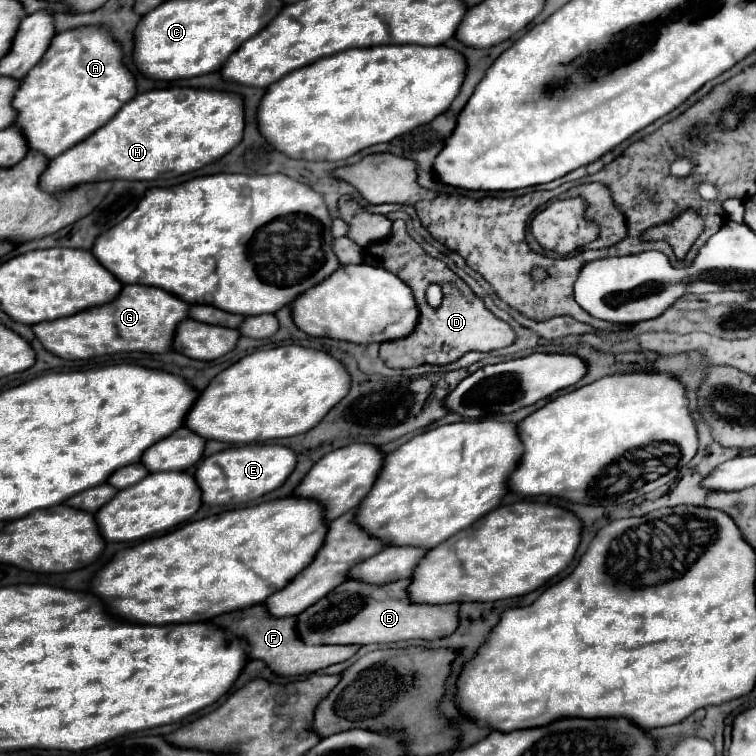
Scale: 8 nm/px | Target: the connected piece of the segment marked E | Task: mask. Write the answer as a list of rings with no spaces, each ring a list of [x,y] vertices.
[[[251,443],[219,451],[205,457],[195,471],[195,479],[203,493],[203,503],[207,505],[243,505],[265,493],[281,487],[297,465],[297,455],[293,449],[283,445]]]

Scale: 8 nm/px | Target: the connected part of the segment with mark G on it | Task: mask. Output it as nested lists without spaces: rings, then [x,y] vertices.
[[[123,285],[117,299],[111,303],[91,307],[57,321],[37,323],[31,329],[41,345],[61,359],[89,359],[119,351],[165,353],[171,349],[175,327],[187,317],[187,311],[189,305],[185,305],[185,301],[161,291],[159,287]]]

